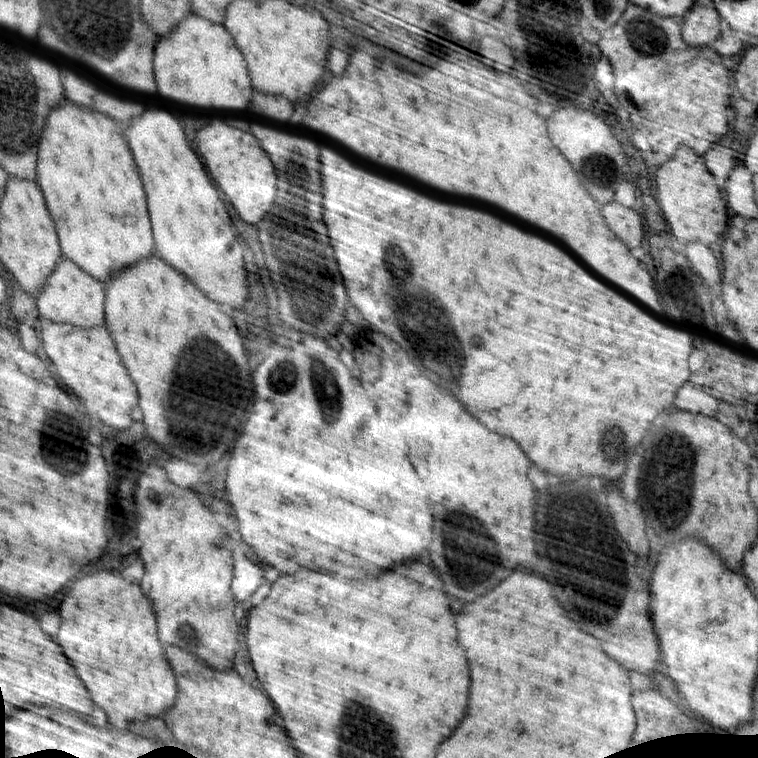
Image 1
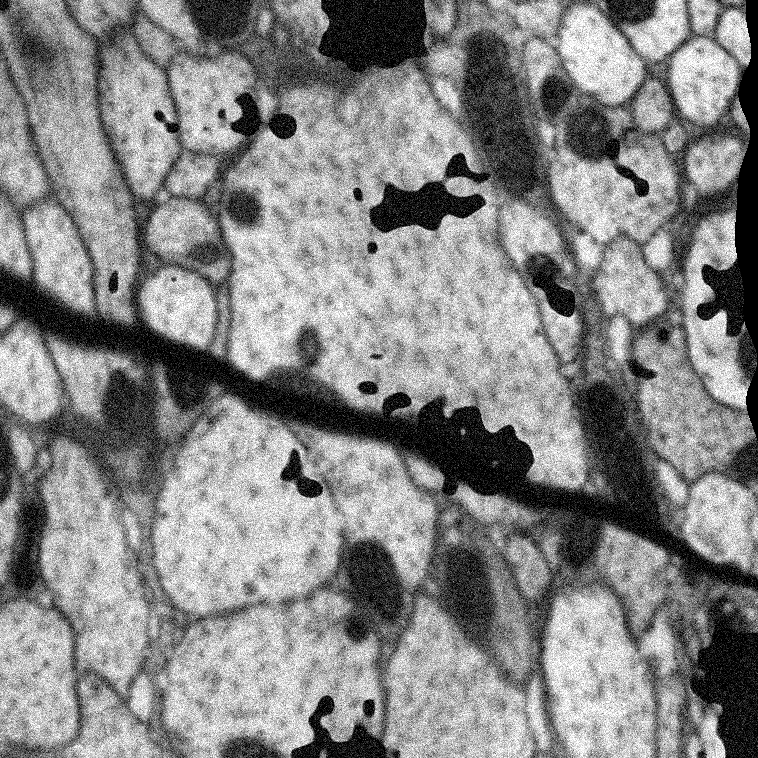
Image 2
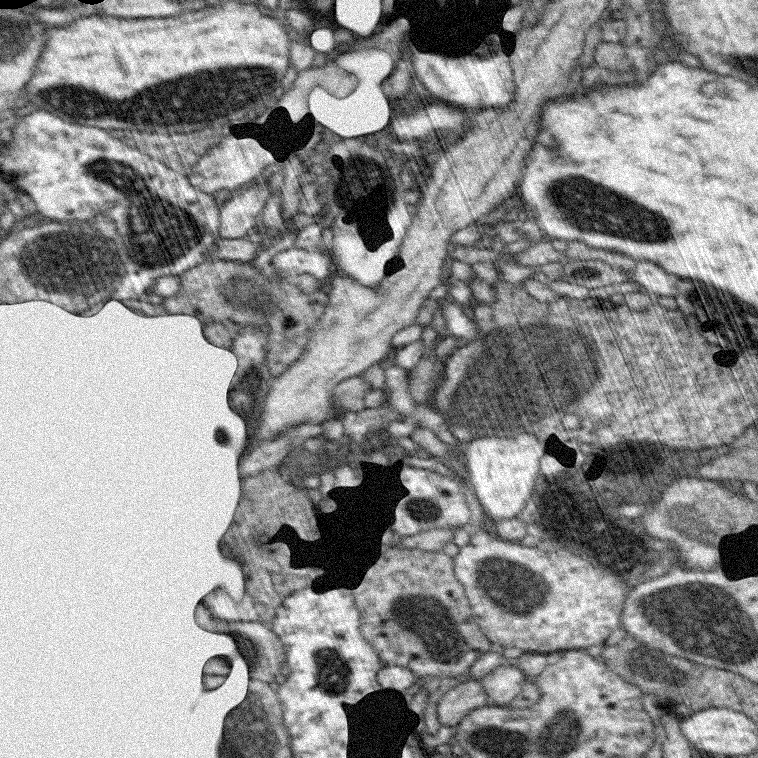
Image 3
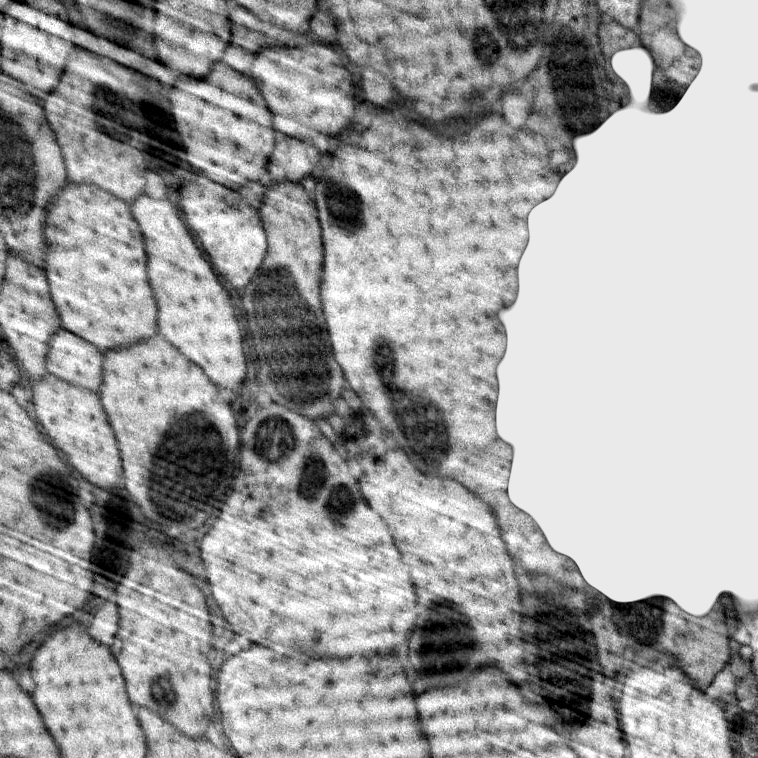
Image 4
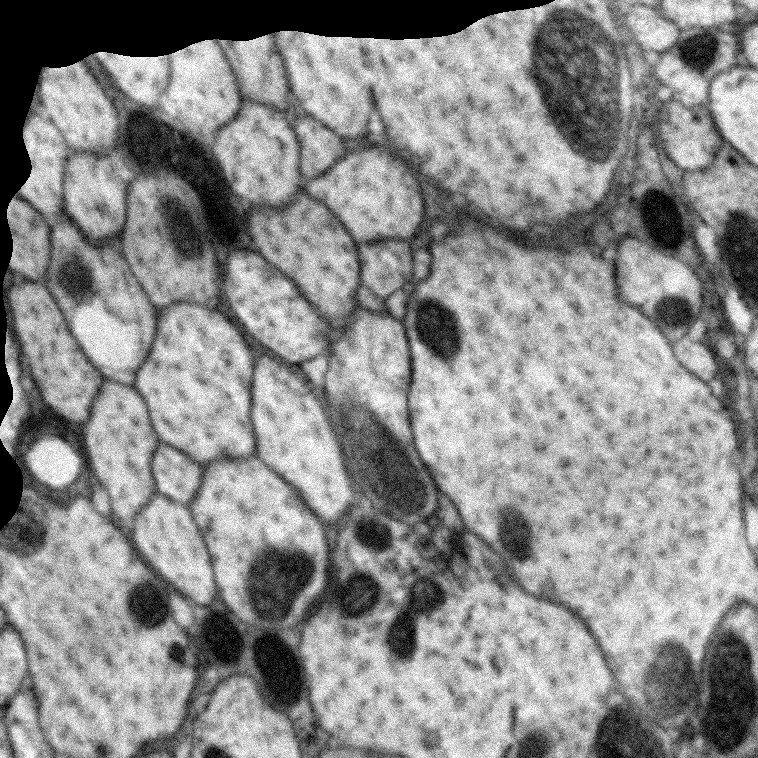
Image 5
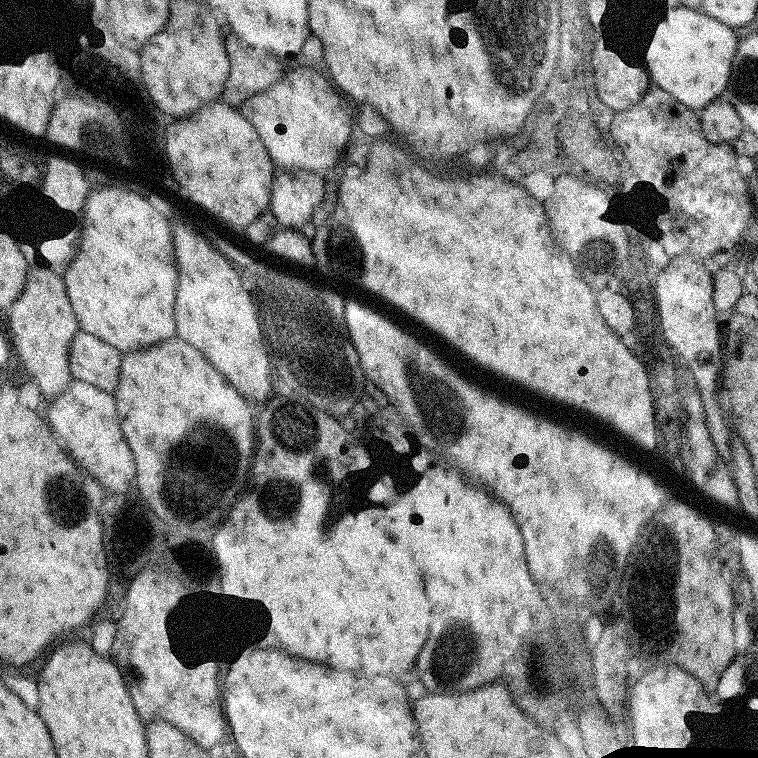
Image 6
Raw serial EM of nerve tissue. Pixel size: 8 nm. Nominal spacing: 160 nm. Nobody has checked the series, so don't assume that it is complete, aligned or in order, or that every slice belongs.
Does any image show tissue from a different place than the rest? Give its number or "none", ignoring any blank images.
3

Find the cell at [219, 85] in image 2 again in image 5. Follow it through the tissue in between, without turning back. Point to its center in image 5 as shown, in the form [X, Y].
[378, 196]

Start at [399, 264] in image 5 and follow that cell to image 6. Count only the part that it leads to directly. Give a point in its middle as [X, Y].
[295, 193]

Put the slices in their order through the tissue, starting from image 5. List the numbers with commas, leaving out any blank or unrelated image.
5, 6, 4, 1, 2

